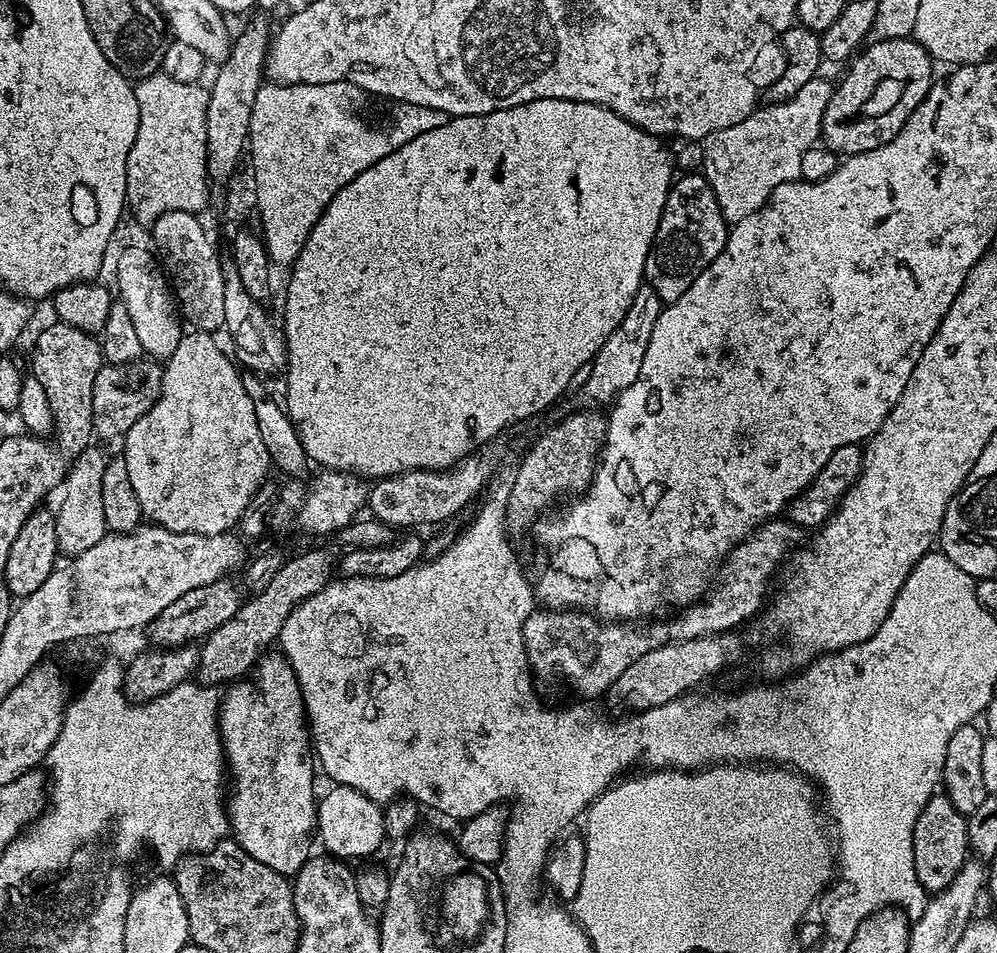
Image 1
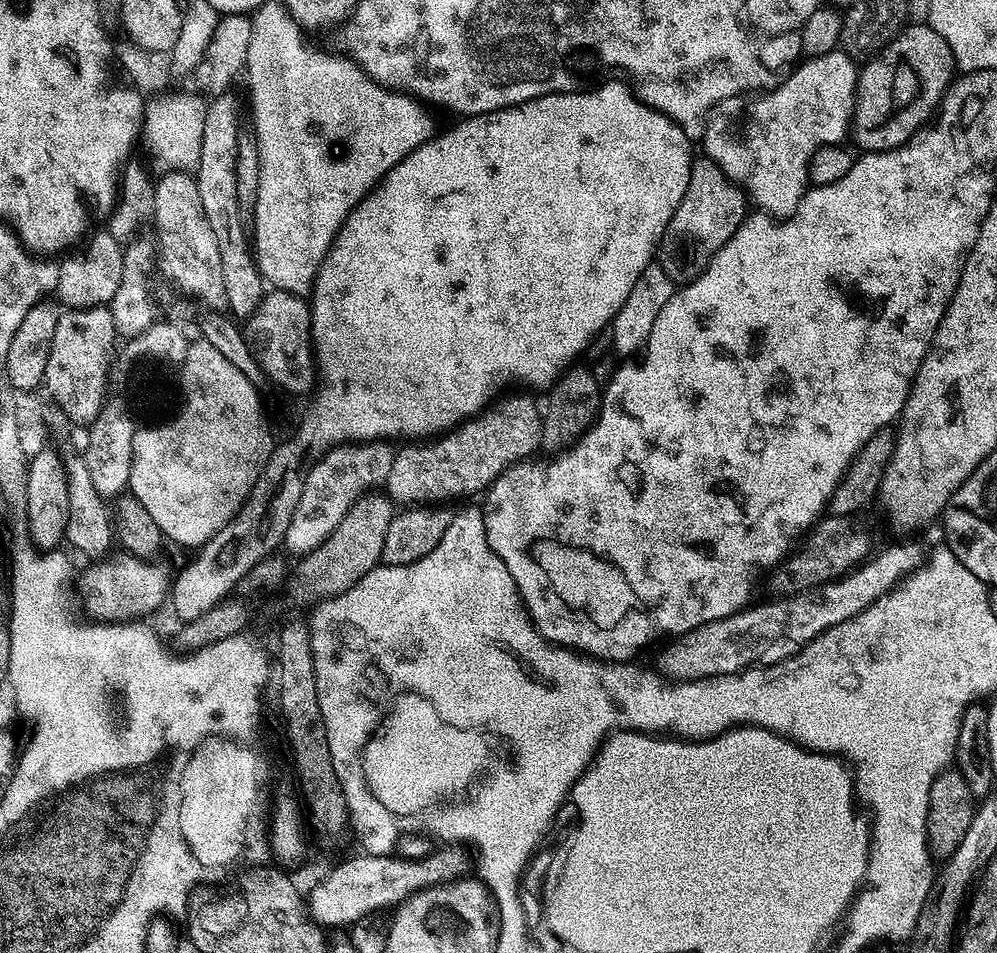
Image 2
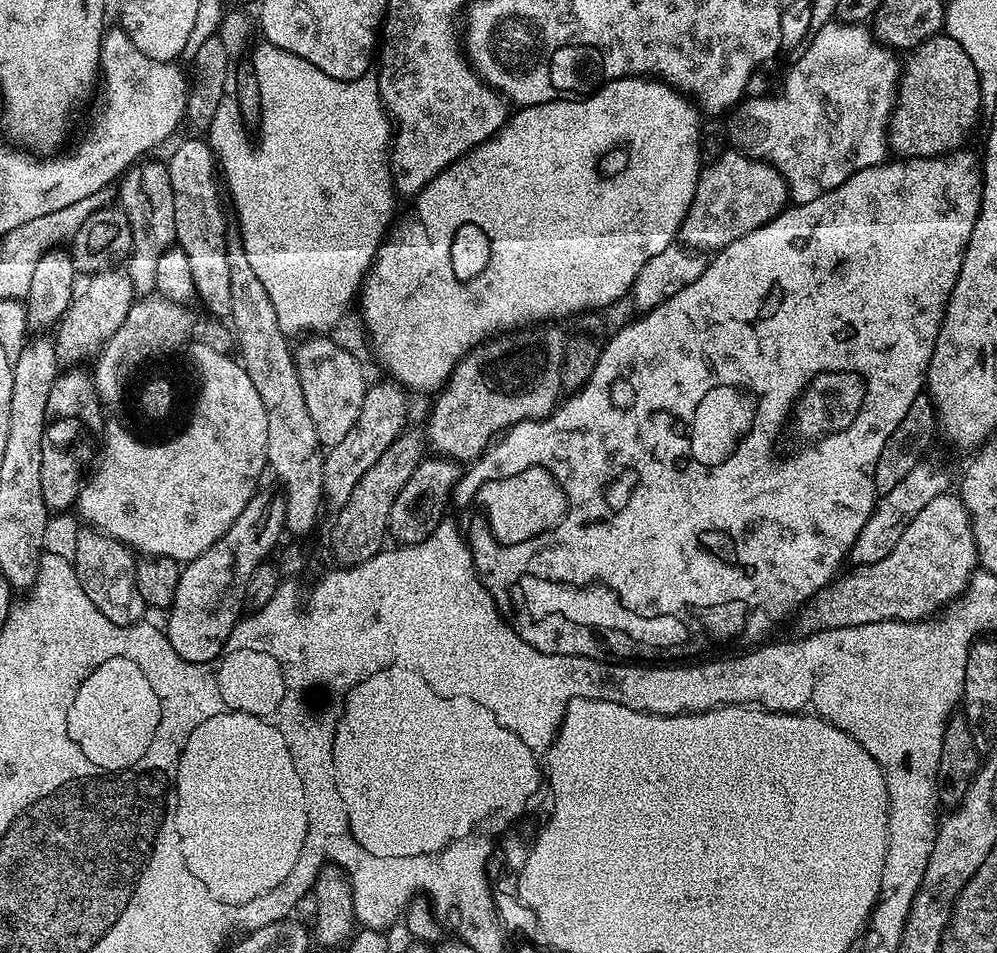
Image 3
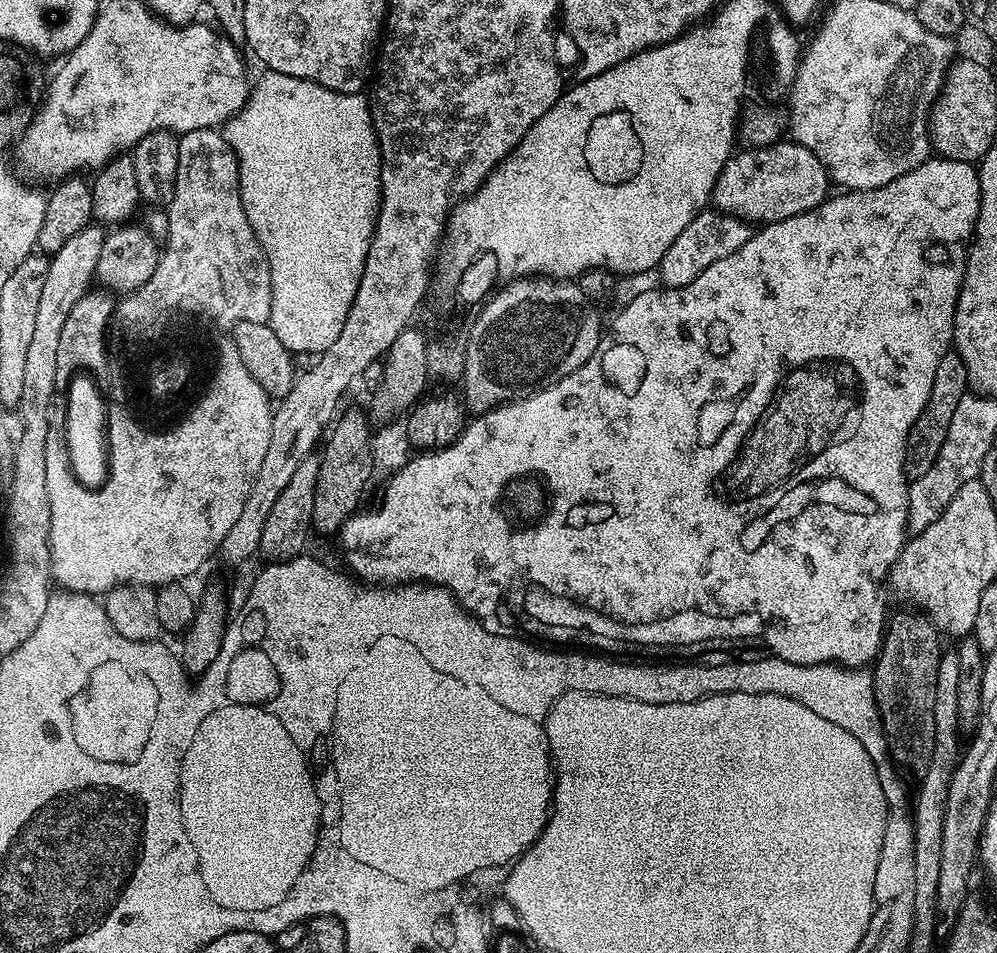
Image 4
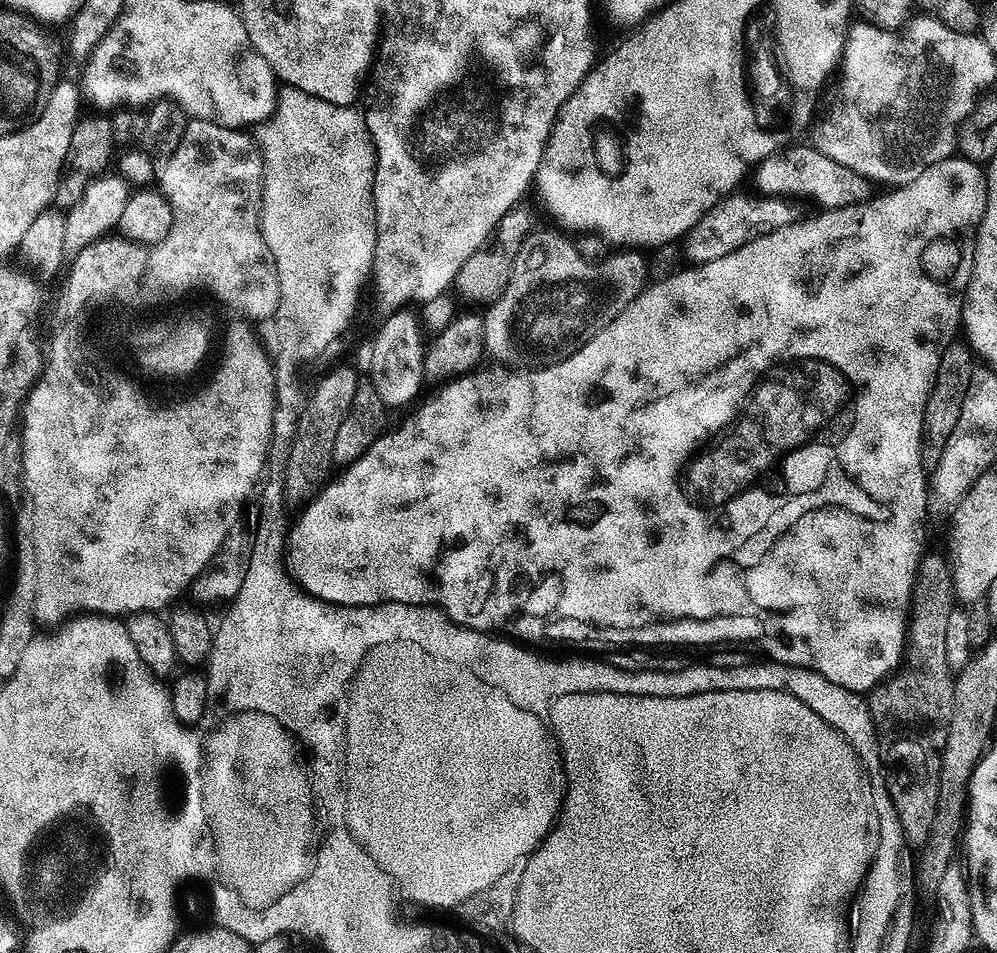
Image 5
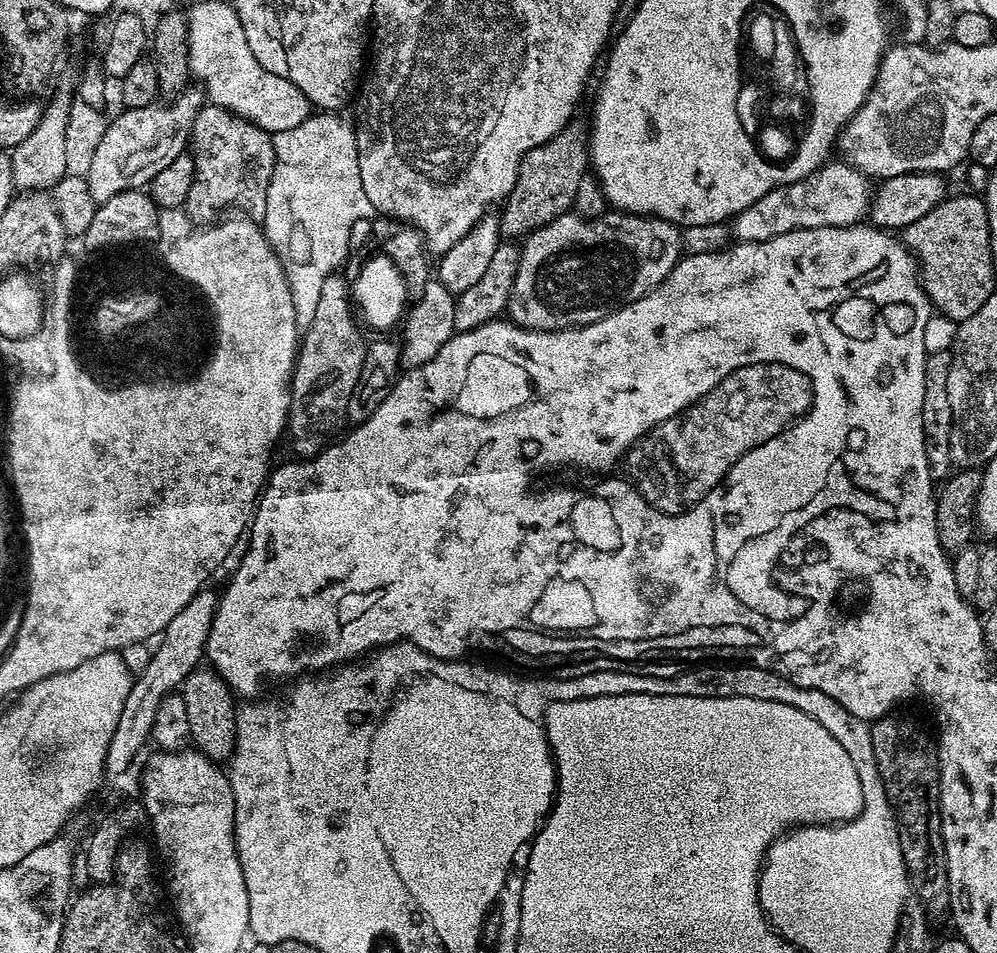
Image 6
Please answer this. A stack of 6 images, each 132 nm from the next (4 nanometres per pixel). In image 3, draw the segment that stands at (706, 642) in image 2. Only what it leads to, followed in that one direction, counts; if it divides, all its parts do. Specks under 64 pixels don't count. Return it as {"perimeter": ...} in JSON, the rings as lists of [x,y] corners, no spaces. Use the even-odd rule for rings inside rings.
{"perimeter":[[[951,491],[943,492],[935,496],[924,509],[918,510],[914,522],[906,526],[898,546],[894,546],[894,550],[890,550],[890,554],[886,554],[882,562],[853,567],[853,572],[845,571],[831,584],[827,584],[817,596],[812,597],[798,616],[801,633],[811,634],[827,628],[866,626],[887,620],[927,620],[944,610],[939,608],[946,607],[948,603],[949,607],[964,595],[964,590],[972,579],[972,573],[977,571],[977,568],[972,520],[968,517],[966,506],[961,502],[959,495]]]}

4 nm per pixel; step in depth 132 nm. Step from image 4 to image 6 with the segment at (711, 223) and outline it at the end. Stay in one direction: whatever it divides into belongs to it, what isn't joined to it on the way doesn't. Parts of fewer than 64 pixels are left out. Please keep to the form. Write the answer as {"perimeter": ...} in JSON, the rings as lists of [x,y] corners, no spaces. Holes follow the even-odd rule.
{"perimeter":[[[829,162],[804,180],[772,188],[758,202],[733,216],[730,232],[739,243],[766,242],[799,228],[825,228],[861,223],[869,215],[874,188],[869,177],[847,162]]]}

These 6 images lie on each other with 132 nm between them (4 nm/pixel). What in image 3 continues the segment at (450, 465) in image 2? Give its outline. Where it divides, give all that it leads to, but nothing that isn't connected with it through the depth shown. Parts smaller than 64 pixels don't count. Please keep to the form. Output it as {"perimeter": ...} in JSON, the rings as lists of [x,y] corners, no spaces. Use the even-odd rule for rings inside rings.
{"perimeter":[[[556,322],[517,328],[493,336],[467,352],[456,363],[452,377],[439,389],[435,397],[437,400],[432,404],[432,413],[428,416],[428,424],[426,423],[426,440],[431,451],[441,456],[449,456],[452,460],[475,462],[488,451],[497,437],[507,433],[516,424],[522,424],[525,420],[544,420],[552,415],[561,399],[560,379],[566,350],[566,332],[560,328],[563,327]]]}

